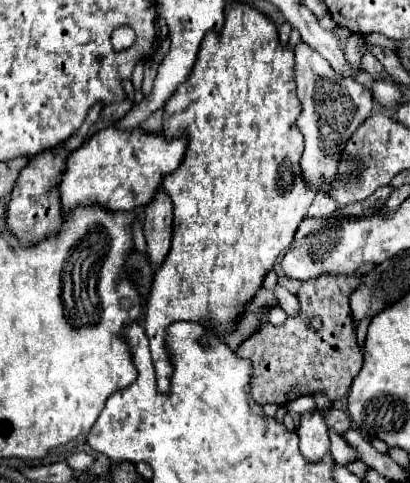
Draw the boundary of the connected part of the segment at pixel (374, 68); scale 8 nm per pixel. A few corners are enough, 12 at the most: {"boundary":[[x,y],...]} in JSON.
{"boundary":[[366,52],[362,56],[362,68],[376,76],[384,68],[374,58],[374,54]]}

